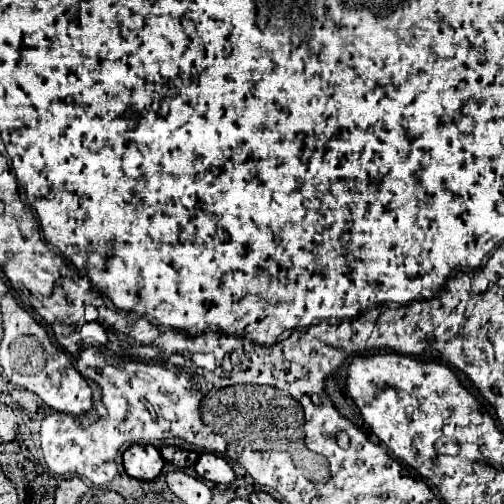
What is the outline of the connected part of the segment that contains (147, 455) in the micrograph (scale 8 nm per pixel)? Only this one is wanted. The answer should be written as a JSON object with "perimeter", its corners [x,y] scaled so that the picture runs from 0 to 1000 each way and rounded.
{"perimeter":[[[262,885],[246,897],[246,933],[270,952],[310,952],[325,929],[325,909],[306,885]]]}

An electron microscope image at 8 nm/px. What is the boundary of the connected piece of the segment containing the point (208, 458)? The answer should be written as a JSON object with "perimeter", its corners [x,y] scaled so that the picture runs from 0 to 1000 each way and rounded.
{"perimeter":[[[421,897],[397,905],[397,913],[389,917],[389,937],[397,948],[421,960],[456,960],[468,952],[468,940],[456,929],[456,921],[440,905]]]}

